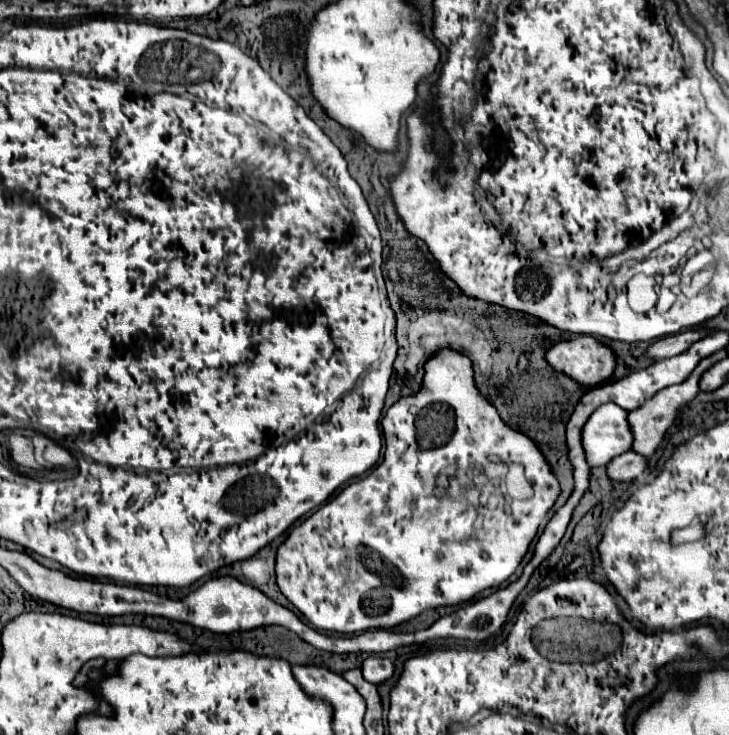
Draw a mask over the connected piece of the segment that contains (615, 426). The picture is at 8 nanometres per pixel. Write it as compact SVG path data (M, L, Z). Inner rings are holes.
M613 403L595 409L581 431L581 445L591 467L607 465L613 457L631 449L633 435L627 423L627 411Z

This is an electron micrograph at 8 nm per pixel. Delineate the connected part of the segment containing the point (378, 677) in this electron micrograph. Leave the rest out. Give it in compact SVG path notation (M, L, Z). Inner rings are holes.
M367 657L361 665L361 671L369 683L381 683L393 675L393 663L389 659Z

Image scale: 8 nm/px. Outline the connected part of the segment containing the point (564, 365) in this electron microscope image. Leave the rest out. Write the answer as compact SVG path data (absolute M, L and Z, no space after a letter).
M587 335L555 343L551 349L547 349L545 361L555 371L573 377L573 381L585 387L607 381L615 369L613 351Z

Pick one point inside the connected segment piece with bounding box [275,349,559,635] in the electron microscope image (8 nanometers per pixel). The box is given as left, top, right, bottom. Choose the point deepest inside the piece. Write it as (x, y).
(433, 437)

